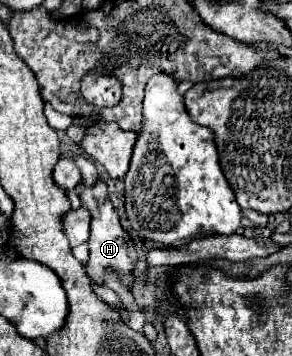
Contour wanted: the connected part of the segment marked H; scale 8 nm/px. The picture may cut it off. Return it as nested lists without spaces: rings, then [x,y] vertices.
[[[99,181],[93,187],[79,187],[81,205],[91,211],[91,237],[89,237],[89,261],[85,265],[85,273],[95,285],[105,285],[105,273],[113,271],[119,281],[131,289],[133,287],[133,269],[137,263],[137,249],[131,235],[121,227],[119,215],[107,199],[107,185]]]

